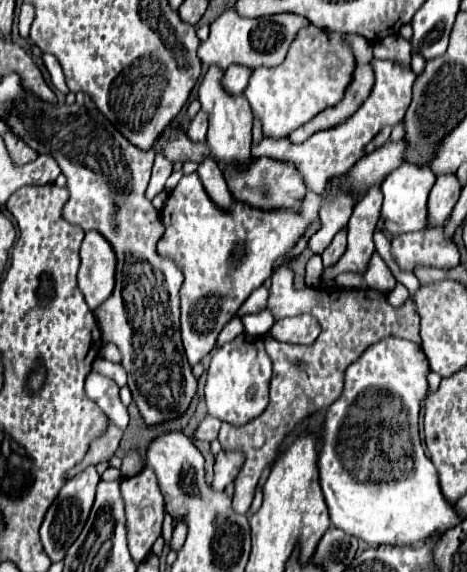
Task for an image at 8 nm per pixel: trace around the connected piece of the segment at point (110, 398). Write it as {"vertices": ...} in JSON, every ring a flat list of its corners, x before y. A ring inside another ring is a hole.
{"vertices":[[89,374,89,378,85,380,85,394,109,416,109,420,117,428,121,430,127,428,129,412,119,398,119,386,111,378,101,374]]}

